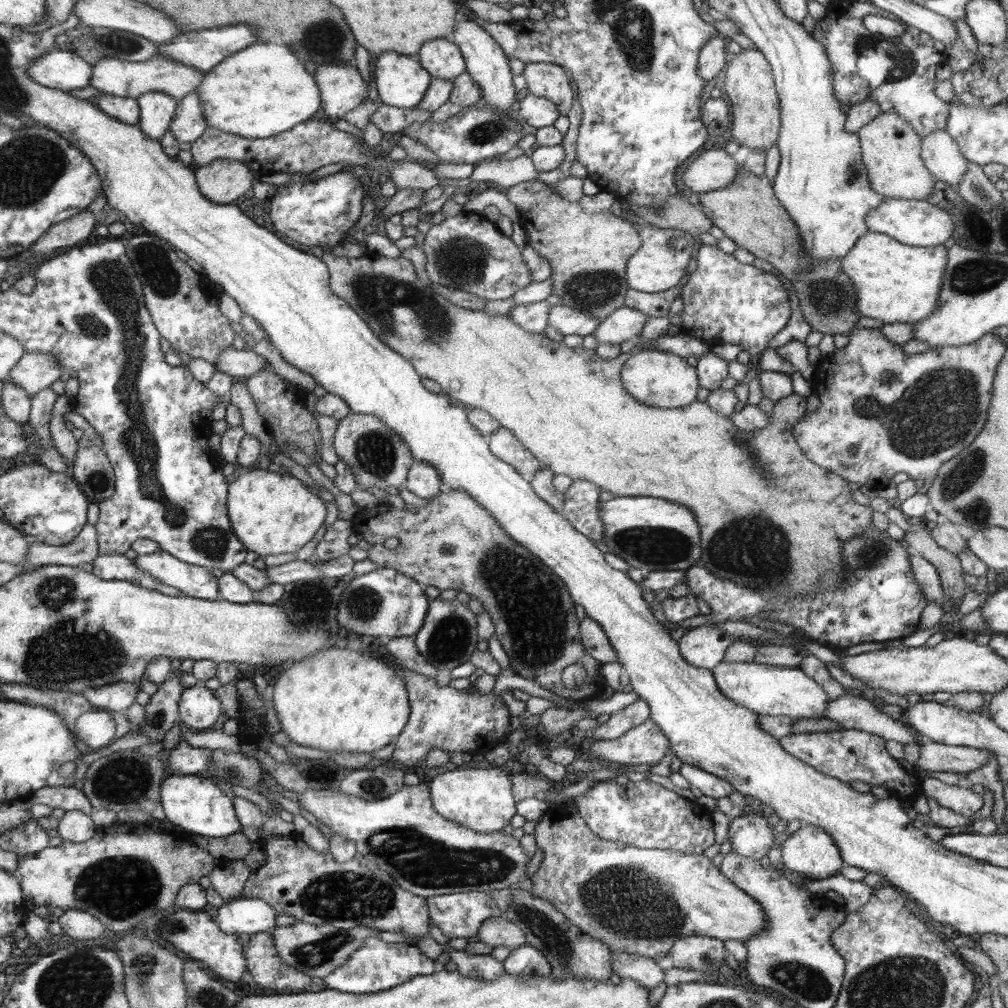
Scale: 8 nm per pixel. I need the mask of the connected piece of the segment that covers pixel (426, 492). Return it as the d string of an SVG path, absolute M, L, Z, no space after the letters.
M414 461L404 486L418 498L432 500L440 494L442 484L436 466L430 466L424 461Z

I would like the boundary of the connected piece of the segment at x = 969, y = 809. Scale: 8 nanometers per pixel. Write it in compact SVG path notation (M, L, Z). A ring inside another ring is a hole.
M926 776L921 784L926 797L934 798L940 806L956 814L972 817L984 806L982 793L972 791L965 783L948 785L939 779Z

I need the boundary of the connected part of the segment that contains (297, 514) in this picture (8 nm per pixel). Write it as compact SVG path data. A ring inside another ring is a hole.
M267 466L250 468L234 480L227 506L236 537L240 538L244 549L260 556L296 554L296 550L316 536L326 516L324 502L312 494L304 482L290 473L282 476L277 468Z

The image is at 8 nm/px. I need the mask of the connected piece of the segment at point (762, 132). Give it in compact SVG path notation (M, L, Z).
M742 49L740 54L730 56L726 68L721 73L720 81L730 99L730 130L733 140L750 149L761 148L767 151L774 147L779 141L780 105L774 73L764 54L756 49Z

